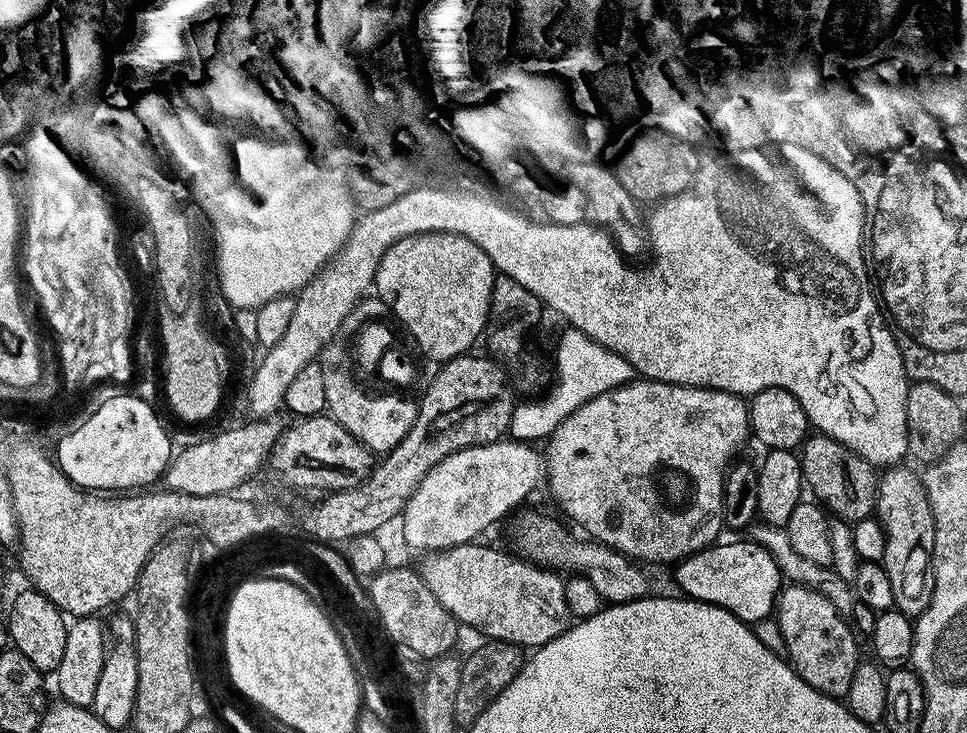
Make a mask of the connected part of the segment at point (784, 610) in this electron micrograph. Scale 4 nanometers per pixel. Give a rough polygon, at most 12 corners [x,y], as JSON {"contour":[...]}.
{"contour":[[781,587],[774,621],[793,670],[844,698],[856,636],[822,594]]}

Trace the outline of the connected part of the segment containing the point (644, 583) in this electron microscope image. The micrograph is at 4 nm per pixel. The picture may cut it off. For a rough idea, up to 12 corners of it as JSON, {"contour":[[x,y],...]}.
{"contour":[[528,512],[517,553],[584,574],[607,603],[649,593],[635,561],[558,521]]}

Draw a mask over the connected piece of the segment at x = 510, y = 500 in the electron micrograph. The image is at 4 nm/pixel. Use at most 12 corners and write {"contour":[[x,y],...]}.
{"contour":[[531,443],[436,463],[401,512],[431,554],[471,543],[541,485]]}

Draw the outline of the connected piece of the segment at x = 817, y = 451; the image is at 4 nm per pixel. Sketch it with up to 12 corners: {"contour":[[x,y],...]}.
{"contour":[[824,433],[800,448],[807,489],[849,524],[875,511],[875,467]]}

